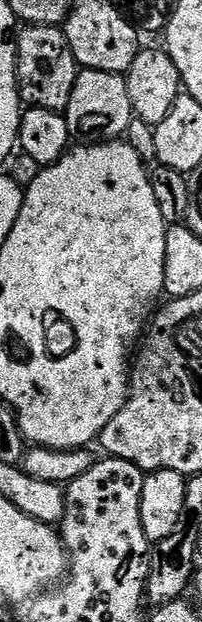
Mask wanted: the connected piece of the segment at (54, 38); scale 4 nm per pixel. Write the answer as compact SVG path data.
M27 26L17 31L18 44L18 93L27 107L48 108L48 112L63 113L68 108L68 99L72 96L72 84L76 84L79 72L76 56L72 56L72 48L66 39L66 31L62 26Z

